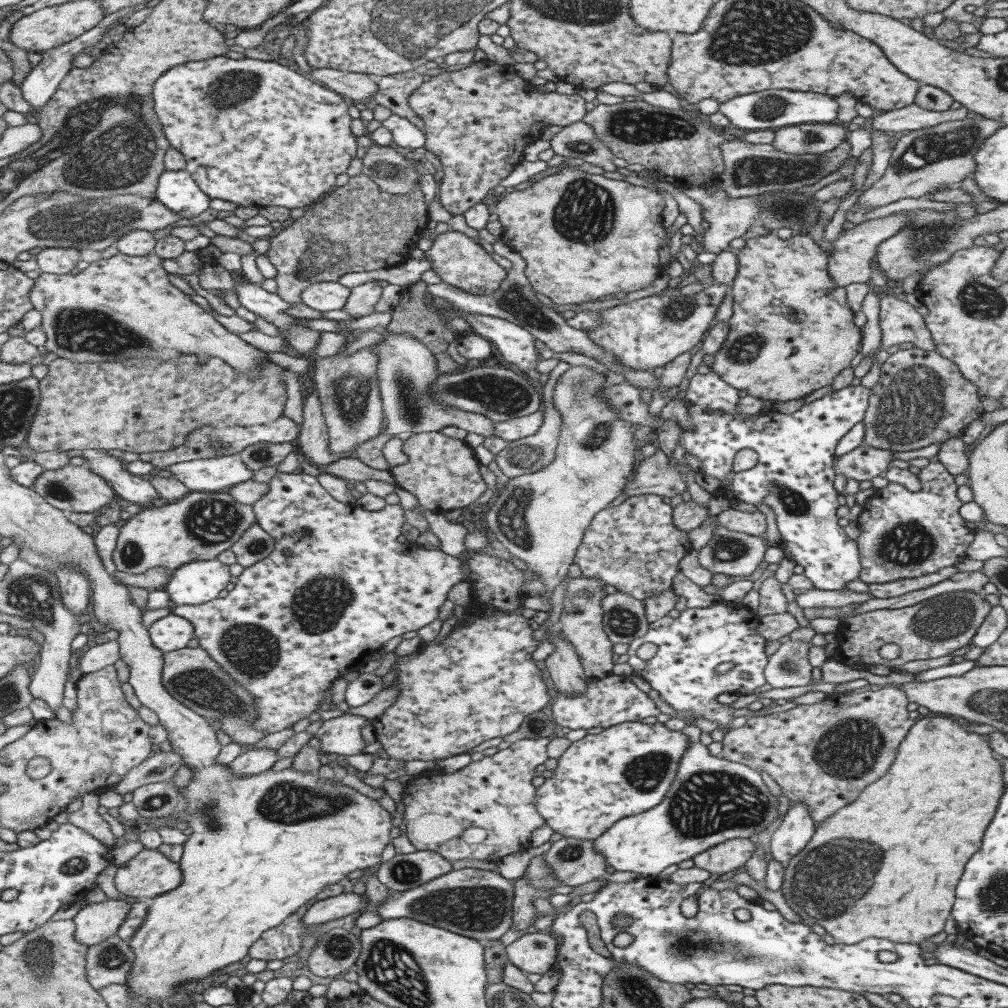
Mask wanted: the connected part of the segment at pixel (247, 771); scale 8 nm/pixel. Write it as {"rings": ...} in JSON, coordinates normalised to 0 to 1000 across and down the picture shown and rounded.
{"rings":[[[244,741],[237,750],[234,750],[224,759],[232,770],[249,770],[266,764],[274,754],[274,745],[270,743]]]}

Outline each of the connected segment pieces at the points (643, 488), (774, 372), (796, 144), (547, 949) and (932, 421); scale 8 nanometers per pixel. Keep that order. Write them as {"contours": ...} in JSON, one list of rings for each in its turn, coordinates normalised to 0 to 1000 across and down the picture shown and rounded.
{"contours":[[[[653,444],[648,451],[629,460],[627,472],[617,489],[624,493],[636,490],[667,493],[677,489],[679,476],[676,476],[673,466],[661,460],[662,457],[663,454]]],[[[769,230],[753,235],[742,236],[736,246],[729,249],[731,257],[730,273],[723,290],[726,292],[727,312],[722,317],[722,330],[711,349],[706,351],[707,359],[702,366],[706,367],[719,381],[739,387],[743,393],[754,395],[755,397],[768,399],[779,399],[779,397],[789,397],[805,391],[811,385],[816,385],[826,379],[827,373],[834,367],[847,361],[852,355],[854,330],[852,328],[853,317],[842,307],[839,299],[839,292],[836,284],[827,284],[819,269],[821,251],[818,247],[809,243],[808,239],[801,232],[788,231],[783,237],[776,238],[769,234]]],[[[832,121],[795,122],[768,128],[764,143],[783,153],[816,153],[839,139],[841,131]]],[[[520,925],[501,944],[503,952],[521,966],[537,967],[550,959],[552,935],[544,927]]],[[[910,344],[891,346],[875,360],[872,376],[862,386],[861,404],[854,417],[857,423],[855,440],[874,446],[898,448],[950,434],[976,409],[968,386],[966,381],[953,373],[947,361],[930,348],[917,348]]]]}

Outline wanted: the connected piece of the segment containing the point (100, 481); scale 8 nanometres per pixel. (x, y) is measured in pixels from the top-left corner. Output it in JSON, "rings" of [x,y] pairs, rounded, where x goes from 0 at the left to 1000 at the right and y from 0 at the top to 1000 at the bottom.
{"rings":[[[67,459],[57,466],[44,466],[37,471],[31,484],[52,504],[65,510],[95,507],[116,493],[107,479],[84,460],[72,462]]]}

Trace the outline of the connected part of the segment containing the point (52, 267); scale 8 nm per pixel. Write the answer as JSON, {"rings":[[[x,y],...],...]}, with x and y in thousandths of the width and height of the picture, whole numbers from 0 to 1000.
{"rings":[[[47,245],[42,246],[35,254],[35,260],[40,270],[63,273],[78,260],[78,247]]]}

